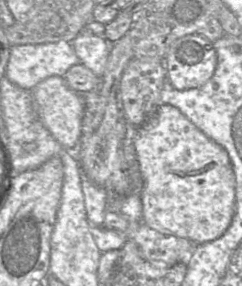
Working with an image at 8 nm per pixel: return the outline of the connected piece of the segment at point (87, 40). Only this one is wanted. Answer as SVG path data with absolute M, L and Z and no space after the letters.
M85 26L73 40L72 46L80 60L80 64L99 77L104 75L112 47L110 42L104 37L93 34Z

